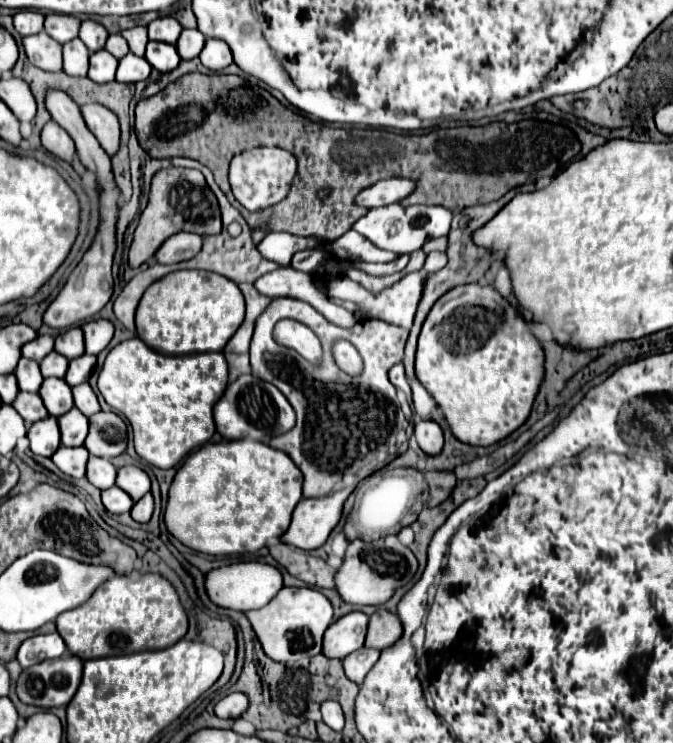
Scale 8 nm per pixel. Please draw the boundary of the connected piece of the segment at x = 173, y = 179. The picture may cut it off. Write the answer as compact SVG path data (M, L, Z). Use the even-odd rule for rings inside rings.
M169 166L153 176L147 208L141 214L133 244L129 248L129 266L139 268L143 262L149 262L157 248L177 232L195 232L199 236L217 234L221 232L221 214L217 200L199 170Z

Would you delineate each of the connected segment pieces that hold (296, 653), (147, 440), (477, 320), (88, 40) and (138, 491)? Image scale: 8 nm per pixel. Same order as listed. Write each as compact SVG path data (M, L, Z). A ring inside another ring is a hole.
M281 588L281 592L259 610L245 612L265 654L275 662L293 662L321 652L321 640L333 622L331 602L313 588Z
M131 338L107 354L97 386L105 402L131 422L137 454L157 468L173 468L215 434L213 406L227 388L227 362L223 352L167 356Z
M473 282L445 292L431 308L419 334L415 374L441 406L453 436L471 446L491 446L507 438L527 420L543 380L543 350L539 340L525 326L525 320L509 302L505 302L491 286ZM493 318L501 318L495 328Z
M85 20L81 24L81 32L79 32L79 38L83 40L83 44L89 48L89 52L97 52L105 46L107 42L107 30L103 24L95 22L95 20Z
M121 466L117 470L117 482L121 490L125 490L135 502L149 492L149 476L139 468L139 466Z

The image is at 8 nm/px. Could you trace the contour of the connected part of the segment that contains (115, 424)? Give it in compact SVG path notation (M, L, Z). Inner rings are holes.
M97 412L89 418L89 434L85 448L93 456L113 458L125 452L127 448L127 426L121 416L115 412Z

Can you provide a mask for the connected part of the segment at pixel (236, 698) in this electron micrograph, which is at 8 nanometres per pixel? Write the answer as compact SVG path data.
M233 692L215 704L215 714L219 718L239 718L247 710L247 706L249 706L247 696L241 692Z

